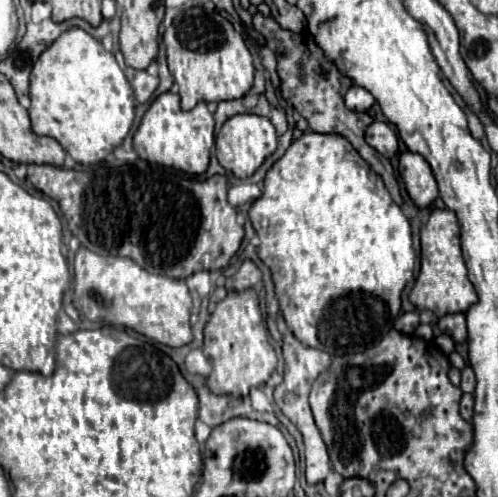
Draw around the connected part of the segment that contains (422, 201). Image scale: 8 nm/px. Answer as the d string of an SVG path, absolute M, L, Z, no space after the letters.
M400 156L400 170L408 196L416 206L426 208L438 196L438 184L430 164L422 156Z

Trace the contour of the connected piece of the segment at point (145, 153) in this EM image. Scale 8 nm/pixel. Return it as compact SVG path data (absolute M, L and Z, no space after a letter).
M164 92L160 94L150 108L146 110L146 114L142 116L142 122L138 126L138 130L134 132L134 150L140 158L148 160L148 162L156 162L162 166L170 166L188 174L204 174L208 168L208 160L210 160L210 148L215 144L214 135L214 116L208 112L206 102L198 102L192 110L184 112L180 108L180 98L172 94L172 92Z

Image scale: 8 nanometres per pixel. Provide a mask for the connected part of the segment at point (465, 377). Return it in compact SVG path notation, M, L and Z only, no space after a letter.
M466 366L462 370L462 392L474 392L474 386L476 386L476 378L474 378L474 370L470 366Z

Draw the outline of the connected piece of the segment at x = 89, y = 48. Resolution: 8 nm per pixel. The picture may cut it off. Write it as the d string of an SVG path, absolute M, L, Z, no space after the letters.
M74 26L62 32L38 58L30 74L32 130L50 136L80 164L102 162L122 144L132 128L136 106L134 88L128 84L112 50L112 34L100 40Z

